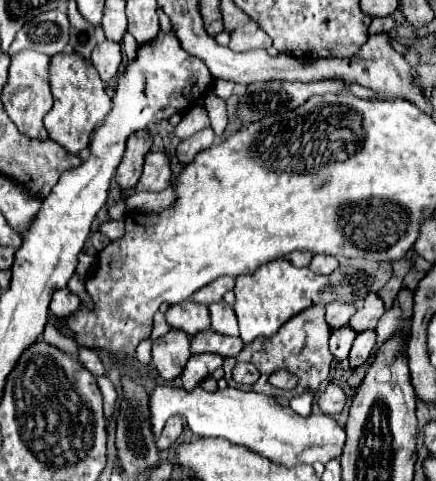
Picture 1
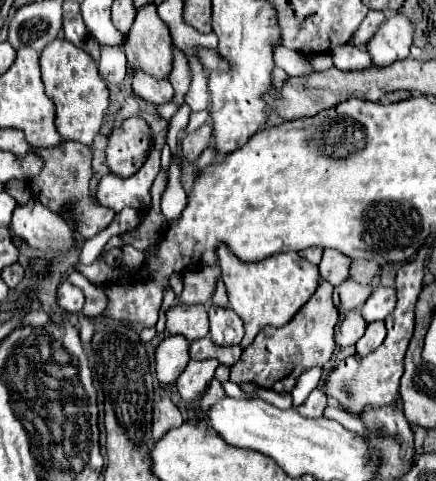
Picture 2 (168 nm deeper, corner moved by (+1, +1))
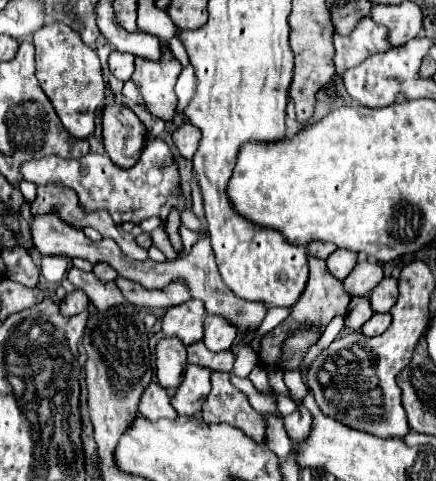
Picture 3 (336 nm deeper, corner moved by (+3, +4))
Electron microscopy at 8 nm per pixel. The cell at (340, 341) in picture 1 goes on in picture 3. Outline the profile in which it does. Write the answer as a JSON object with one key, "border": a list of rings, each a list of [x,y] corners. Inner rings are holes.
{"border":[[[356,296],[352,298],[350,306],[348,306],[348,314],[346,314],[346,328],[350,330],[360,330],[364,326],[364,322],[372,316],[372,306],[370,300],[366,296]]]}

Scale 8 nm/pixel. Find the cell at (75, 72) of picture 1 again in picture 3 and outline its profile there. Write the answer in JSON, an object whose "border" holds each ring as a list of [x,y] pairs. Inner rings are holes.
{"border":[[[62,22],[46,24],[34,32],[36,46],[36,78],[42,84],[46,96],[52,100],[64,128],[74,138],[88,138],[94,130],[94,116],[98,106],[104,104],[106,84],[98,54],[86,46],[78,32]]]}

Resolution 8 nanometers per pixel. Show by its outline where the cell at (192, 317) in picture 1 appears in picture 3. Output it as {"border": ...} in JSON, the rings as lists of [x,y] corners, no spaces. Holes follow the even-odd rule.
{"border":[[[188,300],[184,304],[172,306],[162,318],[162,332],[164,336],[176,336],[184,342],[184,346],[190,346],[202,340],[204,316],[206,310],[204,302],[200,300]]]}

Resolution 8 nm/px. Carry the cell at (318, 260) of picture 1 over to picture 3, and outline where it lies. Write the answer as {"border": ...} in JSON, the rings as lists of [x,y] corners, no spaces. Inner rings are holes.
{"border":[[[336,250],[332,256],[328,256],[326,264],[328,264],[328,270],[338,278],[338,280],[344,280],[356,266],[356,252],[350,252],[350,250]]]}

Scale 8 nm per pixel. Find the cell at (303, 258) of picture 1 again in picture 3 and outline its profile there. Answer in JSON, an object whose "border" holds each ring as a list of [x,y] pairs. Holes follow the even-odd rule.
{"border":[[[312,242],[312,244],[308,244],[308,254],[316,256],[316,258],[322,258],[322,260],[326,260],[334,250],[336,250],[336,246],[328,244],[328,242]]]}

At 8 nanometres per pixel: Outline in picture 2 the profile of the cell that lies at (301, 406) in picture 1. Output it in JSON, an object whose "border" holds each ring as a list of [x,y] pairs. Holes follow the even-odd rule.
{"border":[[[308,369],[308,373],[304,373],[298,379],[298,383],[296,383],[294,391],[292,391],[292,407],[300,407],[306,401],[310,391],[314,391],[318,387],[320,375],[322,375],[322,369]]]}

